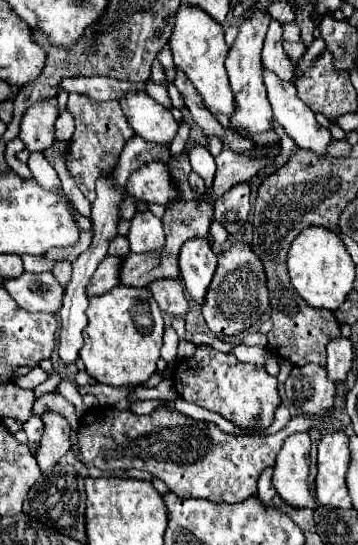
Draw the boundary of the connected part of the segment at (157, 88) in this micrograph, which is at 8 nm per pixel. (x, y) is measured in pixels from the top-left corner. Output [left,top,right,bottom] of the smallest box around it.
[146,79,172,109]

